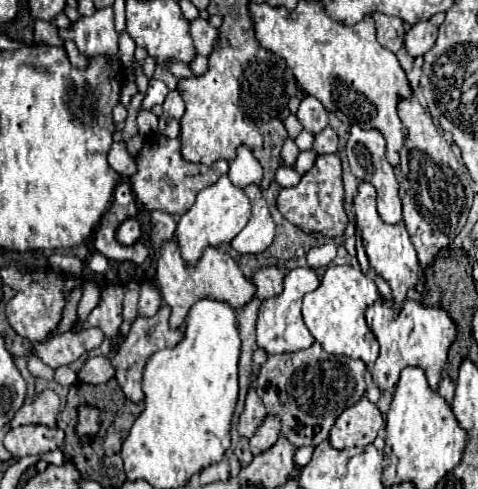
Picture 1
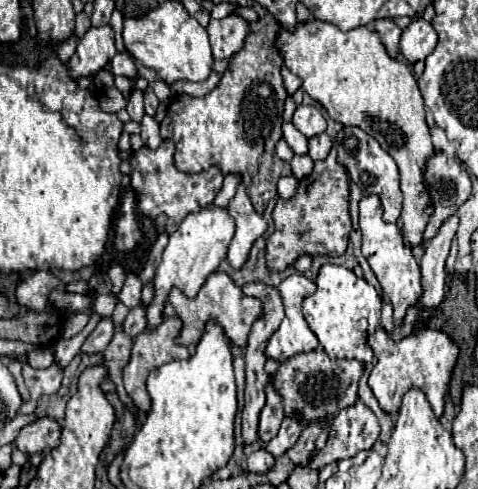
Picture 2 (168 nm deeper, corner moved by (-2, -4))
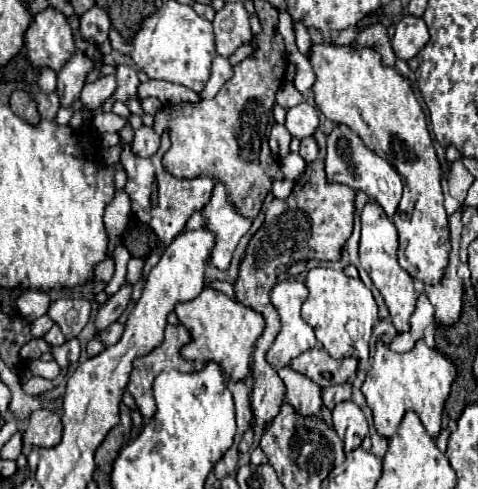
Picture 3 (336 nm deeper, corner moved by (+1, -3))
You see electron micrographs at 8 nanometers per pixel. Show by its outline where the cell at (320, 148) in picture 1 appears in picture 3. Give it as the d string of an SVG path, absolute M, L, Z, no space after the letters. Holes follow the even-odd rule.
M306 137L302 143L300 143L300 155L304 157L304 161L314 161L318 157L318 143L314 137Z

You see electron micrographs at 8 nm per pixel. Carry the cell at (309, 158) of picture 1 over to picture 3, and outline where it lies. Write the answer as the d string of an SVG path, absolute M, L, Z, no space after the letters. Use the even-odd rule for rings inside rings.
M290 153L282 159L282 173L286 179L292 179L296 181L306 169L306 161L298 155L298 153Z

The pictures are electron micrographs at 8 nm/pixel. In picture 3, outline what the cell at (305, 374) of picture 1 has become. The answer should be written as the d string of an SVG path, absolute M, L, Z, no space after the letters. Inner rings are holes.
M314 347L290 361L290 367L304 377L312 379L318 387L326 389L332 385L344 385L356 375L356 359L334 359L322 347Z

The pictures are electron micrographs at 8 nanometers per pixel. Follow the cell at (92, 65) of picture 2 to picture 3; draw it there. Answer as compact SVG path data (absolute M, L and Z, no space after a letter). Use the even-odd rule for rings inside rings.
M76 51L70 61L58 71L58 95L62 105L70 105L80 97L80 91L86 83L88 73L94 69L94 59L90 59L84 51Z

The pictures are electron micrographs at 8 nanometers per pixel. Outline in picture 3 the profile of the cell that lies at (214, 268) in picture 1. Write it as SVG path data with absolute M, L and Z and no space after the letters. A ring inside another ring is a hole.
M204 287L204 291L192 301L178 303L174 311L192 337L192 341L180 351L184 359L196 361L200 365L204 361L216 361L230 375L230 379L236 381L244 381L250 377L250 357L256 339L264 331L264 317L258 311L212 287Z

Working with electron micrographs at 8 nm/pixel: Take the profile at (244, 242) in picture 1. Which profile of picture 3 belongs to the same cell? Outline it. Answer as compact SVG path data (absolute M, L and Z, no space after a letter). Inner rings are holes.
M216 183L212 191L210 203L202 209L206 217L206 227L216 233L216 245L210 255L210 263L218 269L228 269L232 261L232 253L238 247L238 241L248 233L252 221L242 217L234 203L228 199L228 191L224 183Z

